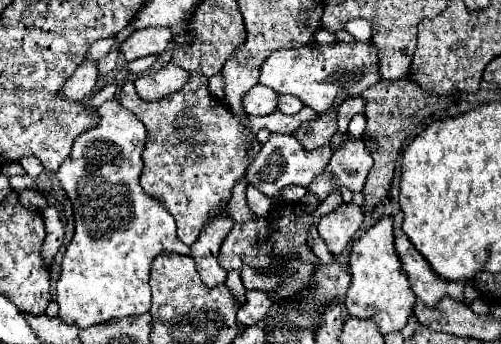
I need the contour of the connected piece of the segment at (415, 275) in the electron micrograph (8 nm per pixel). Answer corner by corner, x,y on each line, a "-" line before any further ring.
395,216
393,232
395,252
403,264
405,274
409,276
409,284
415,290
415,296
429,308
435,306
441,298
453,298
463,302
463,282
445,282
431,270
431,266
423,260
423,256
415,250
415,246
401,230
401,216

